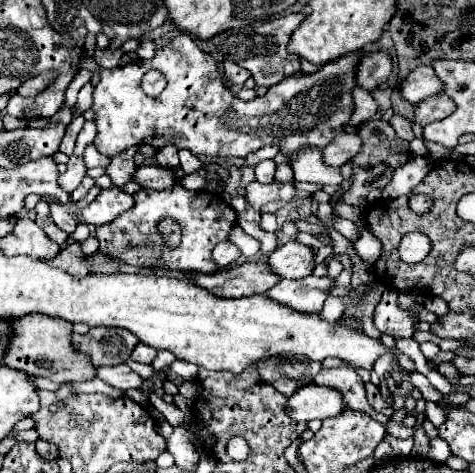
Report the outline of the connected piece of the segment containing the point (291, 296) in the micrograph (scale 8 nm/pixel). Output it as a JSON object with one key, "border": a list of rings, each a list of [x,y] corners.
{"border":[[[307,276],[301,280],[281,280],[267,296],[299,312],[319,312],[333,288],[335,280],[329,276]]]}

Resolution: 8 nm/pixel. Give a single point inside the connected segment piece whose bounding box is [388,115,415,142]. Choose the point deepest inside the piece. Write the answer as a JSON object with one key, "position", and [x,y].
{"position":[403,127]}

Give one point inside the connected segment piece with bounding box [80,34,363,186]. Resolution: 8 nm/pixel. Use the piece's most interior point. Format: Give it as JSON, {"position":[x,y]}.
{"position":[197,111]}

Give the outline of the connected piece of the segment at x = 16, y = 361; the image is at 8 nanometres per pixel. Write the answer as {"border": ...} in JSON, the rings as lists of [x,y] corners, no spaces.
{"border":[[[25,314],[19,318],[7,318],[11,324],[11,340],[7,352],[3,354],[3,362],[11,368],[23,370],[29,376],[45,376],[53,382],[85,382],[95,378],[95,366],[83,356],[75,356],[71,352],[71,324],[65,320],[57,320],[45,314]]]}

